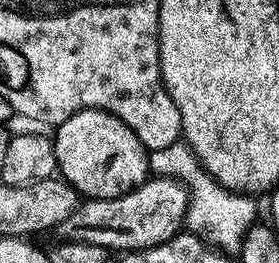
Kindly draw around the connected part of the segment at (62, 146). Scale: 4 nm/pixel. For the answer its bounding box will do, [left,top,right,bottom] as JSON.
[53,108,148,200]

